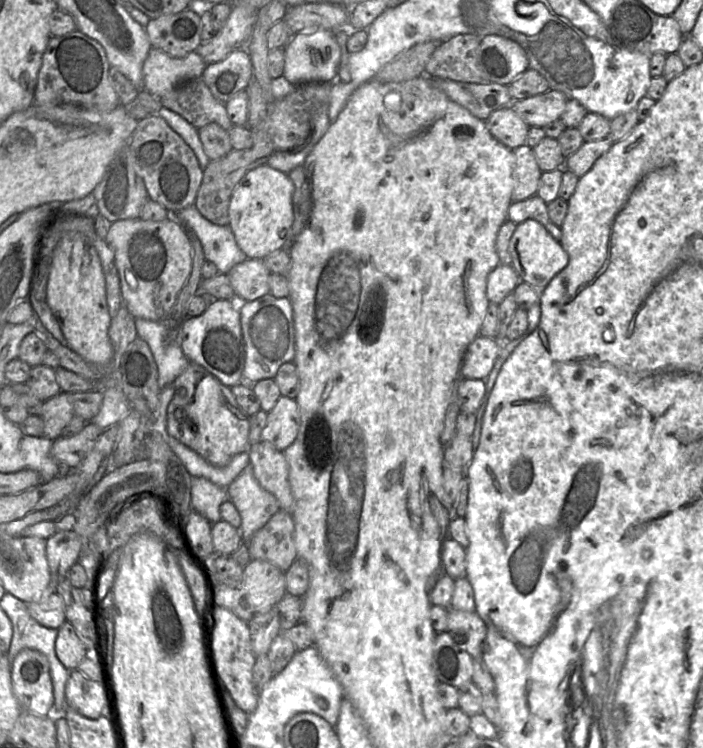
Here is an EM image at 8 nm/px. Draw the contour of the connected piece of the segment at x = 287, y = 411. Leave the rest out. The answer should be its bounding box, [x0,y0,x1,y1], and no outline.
[261,395,300,452]

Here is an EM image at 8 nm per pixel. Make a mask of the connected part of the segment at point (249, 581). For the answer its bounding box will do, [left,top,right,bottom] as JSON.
[241,559,287,612]

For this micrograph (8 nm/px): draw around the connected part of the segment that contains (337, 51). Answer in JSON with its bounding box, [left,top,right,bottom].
[283,29,341,85]

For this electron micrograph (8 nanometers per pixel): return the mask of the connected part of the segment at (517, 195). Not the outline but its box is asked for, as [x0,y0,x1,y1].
[512,145,542,201]

